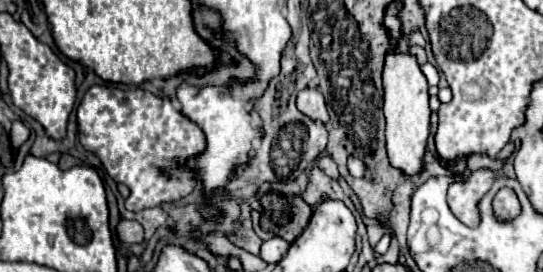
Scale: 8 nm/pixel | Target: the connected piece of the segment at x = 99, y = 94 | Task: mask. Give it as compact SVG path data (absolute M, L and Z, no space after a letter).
M94 85L86 91L82 103L78 105L78 139L86 151L94 153L102 161L104 169L116 183L128 185L132 193L126 199L126 207L130 211L156 207L190 195L198 173L186 167L186 163L202 155L206 149L206 137L202 129L182 111L178 111L168 99L156 97L154 93L140 87L120 89L116 85Z

